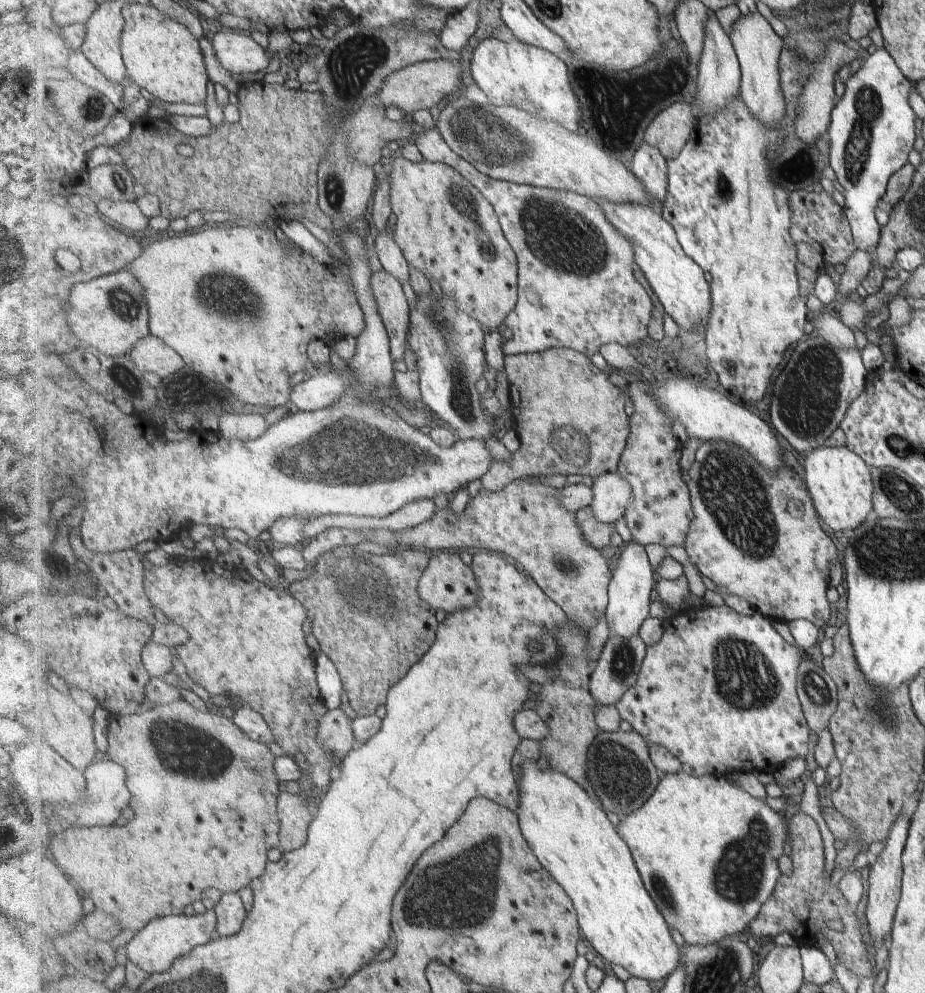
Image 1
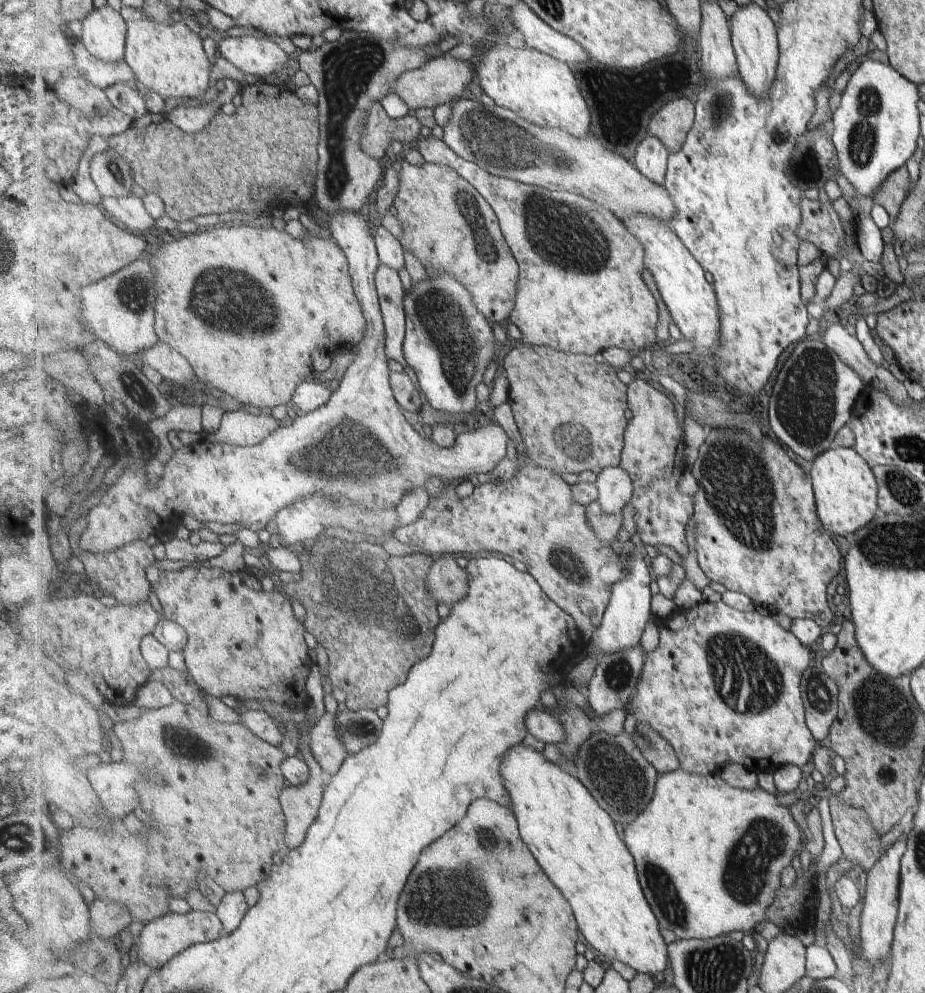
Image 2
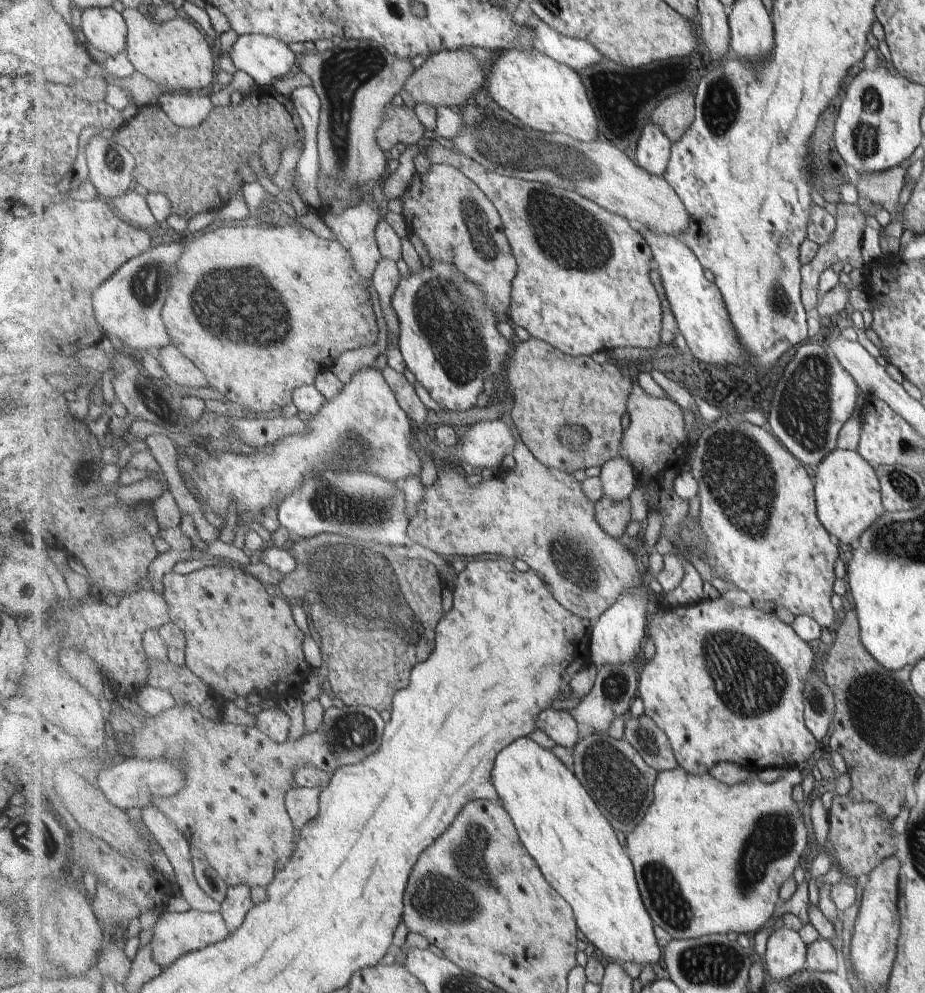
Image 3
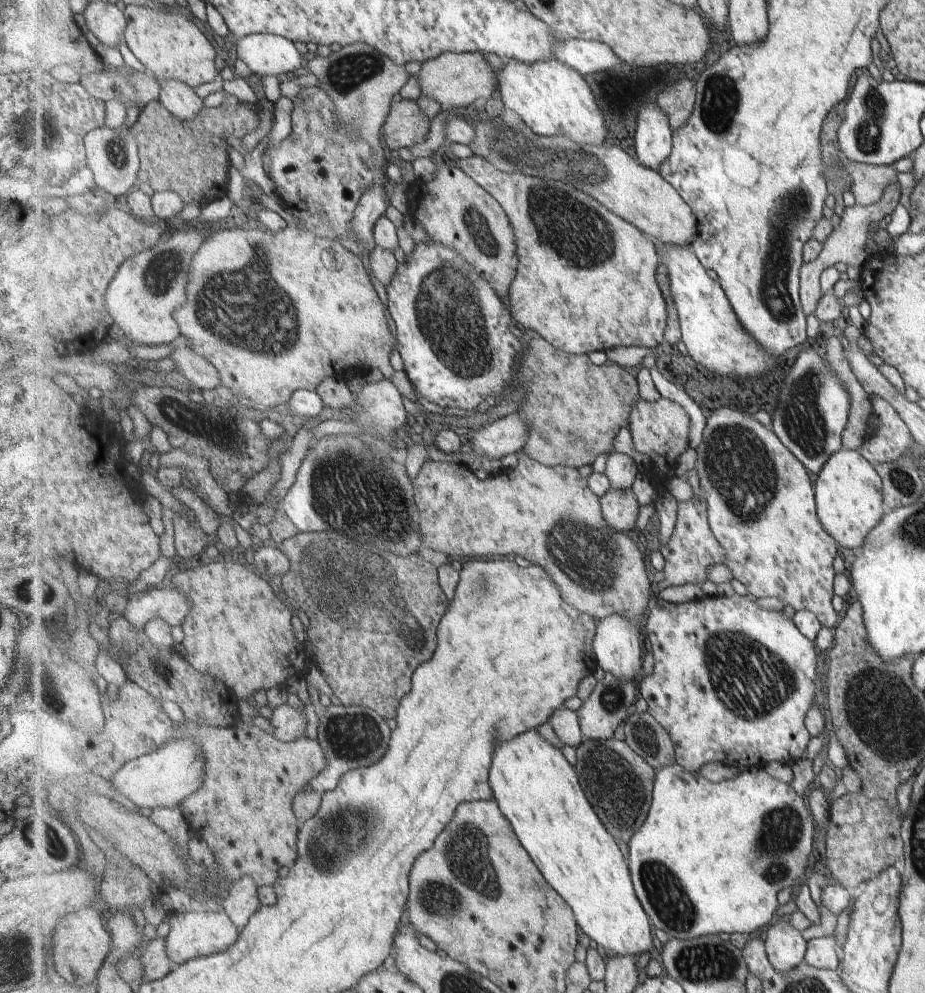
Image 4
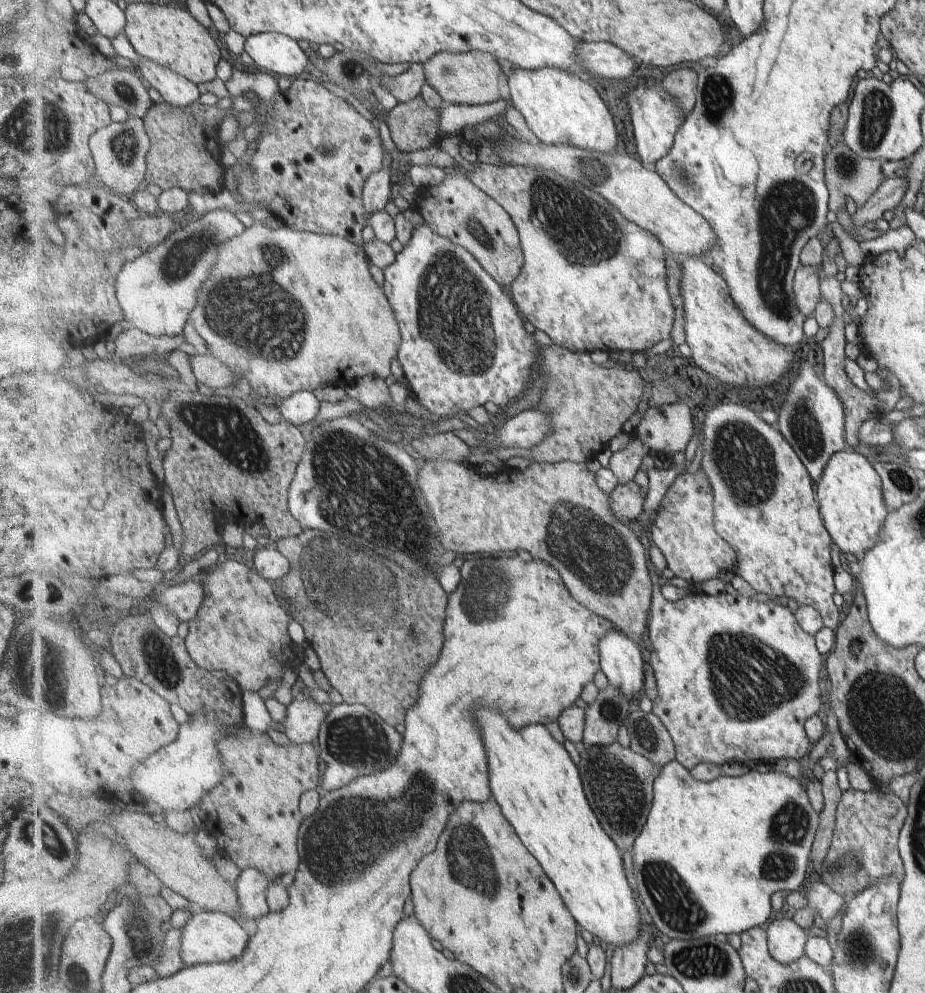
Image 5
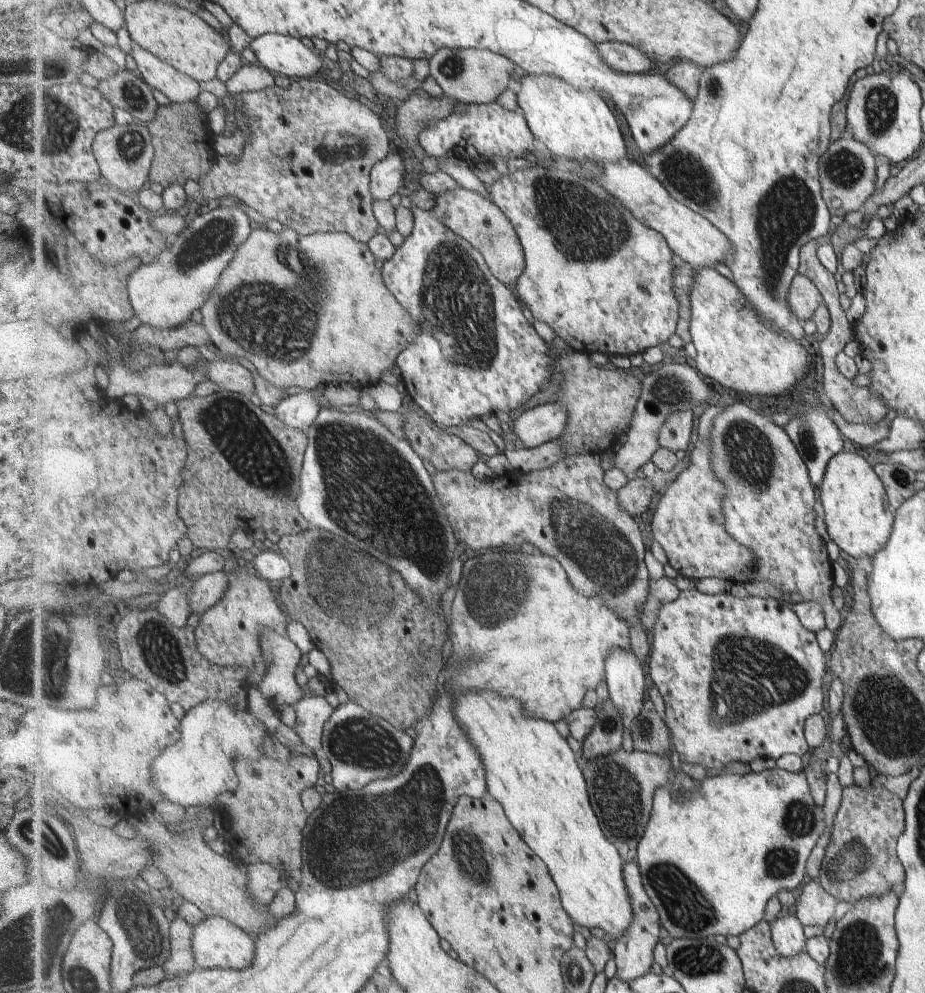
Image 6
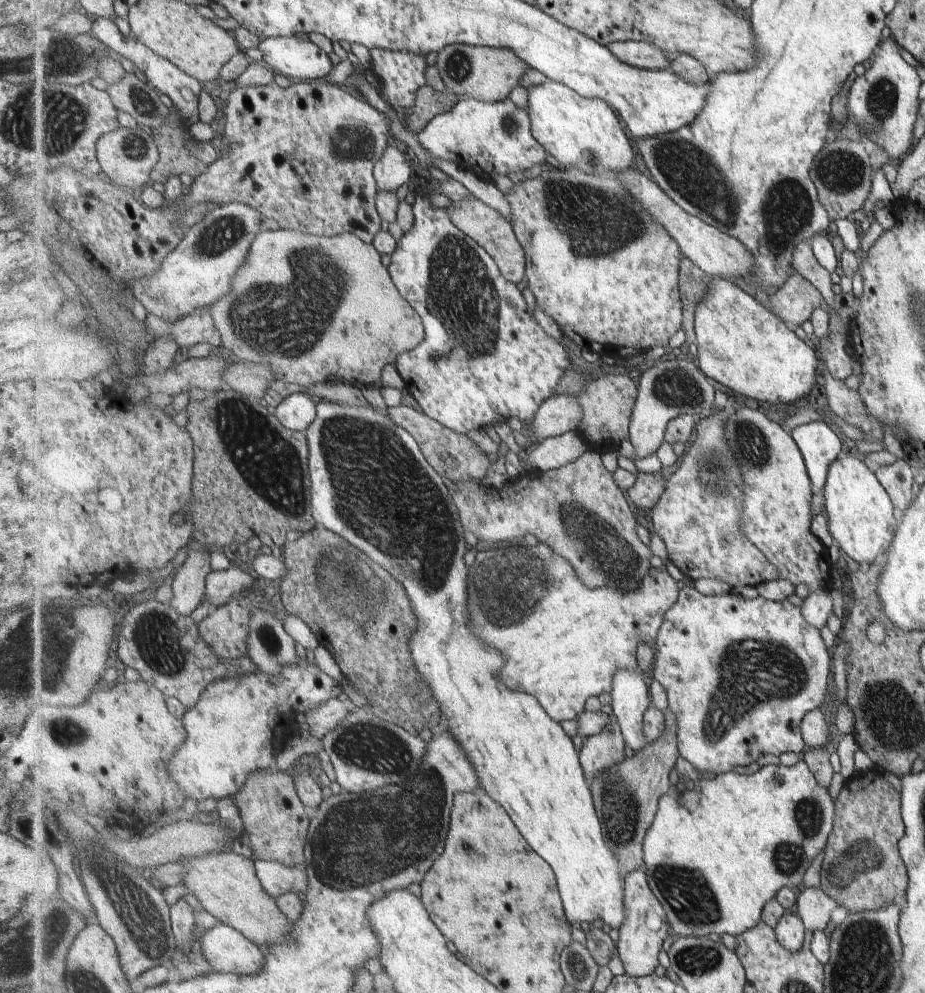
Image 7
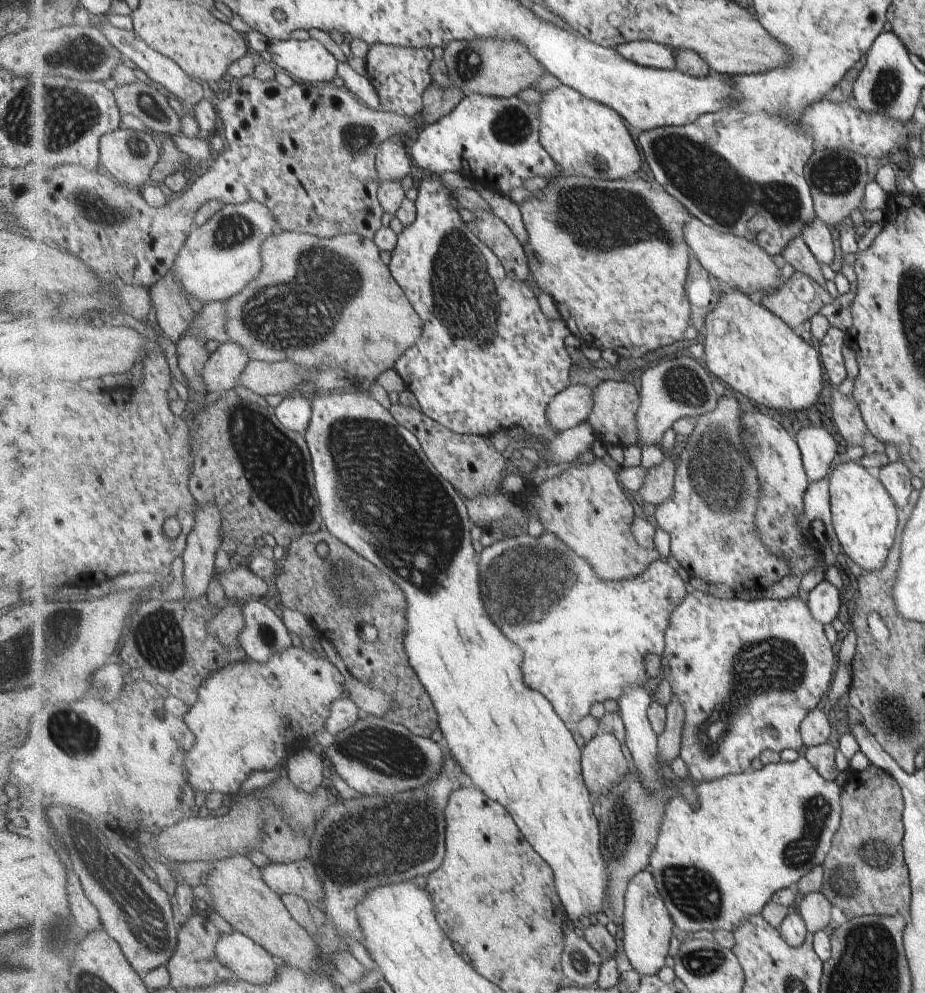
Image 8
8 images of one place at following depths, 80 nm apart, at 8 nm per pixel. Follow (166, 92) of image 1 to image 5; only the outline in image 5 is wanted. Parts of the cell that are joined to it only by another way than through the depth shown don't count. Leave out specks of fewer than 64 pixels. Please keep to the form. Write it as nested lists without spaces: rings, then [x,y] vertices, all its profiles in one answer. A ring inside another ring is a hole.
[[[131,3],[125,11],[128,22],[125,34],[139,56],[178,72],[195,84],[217,78],[217,64],[225,53],[217,44],[216,33],[199,22],[187,6]]]

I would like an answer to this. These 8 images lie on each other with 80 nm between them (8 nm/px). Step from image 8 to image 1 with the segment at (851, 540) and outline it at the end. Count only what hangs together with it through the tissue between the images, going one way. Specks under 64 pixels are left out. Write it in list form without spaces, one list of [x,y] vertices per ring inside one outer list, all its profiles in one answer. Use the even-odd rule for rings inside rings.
[[[827,447],[815,449],[801,457],[804,462],[805,480],[812,494],[817,512],[826,528],[835,532],[855,530],[875,512],[873,497],[875,486],[872,468],[849,447]]]

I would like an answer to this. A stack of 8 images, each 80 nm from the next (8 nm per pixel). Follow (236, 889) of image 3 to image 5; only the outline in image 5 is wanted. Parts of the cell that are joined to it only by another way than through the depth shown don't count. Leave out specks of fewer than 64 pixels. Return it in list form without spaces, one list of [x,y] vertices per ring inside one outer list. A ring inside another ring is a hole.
[[[258,868],[245,869],[238,878],[238,897],[242,904],[242,914],[238,919],[258,920],[268,915],[270,904],[268,894],[270,887],[275,884],[270,878]]]

